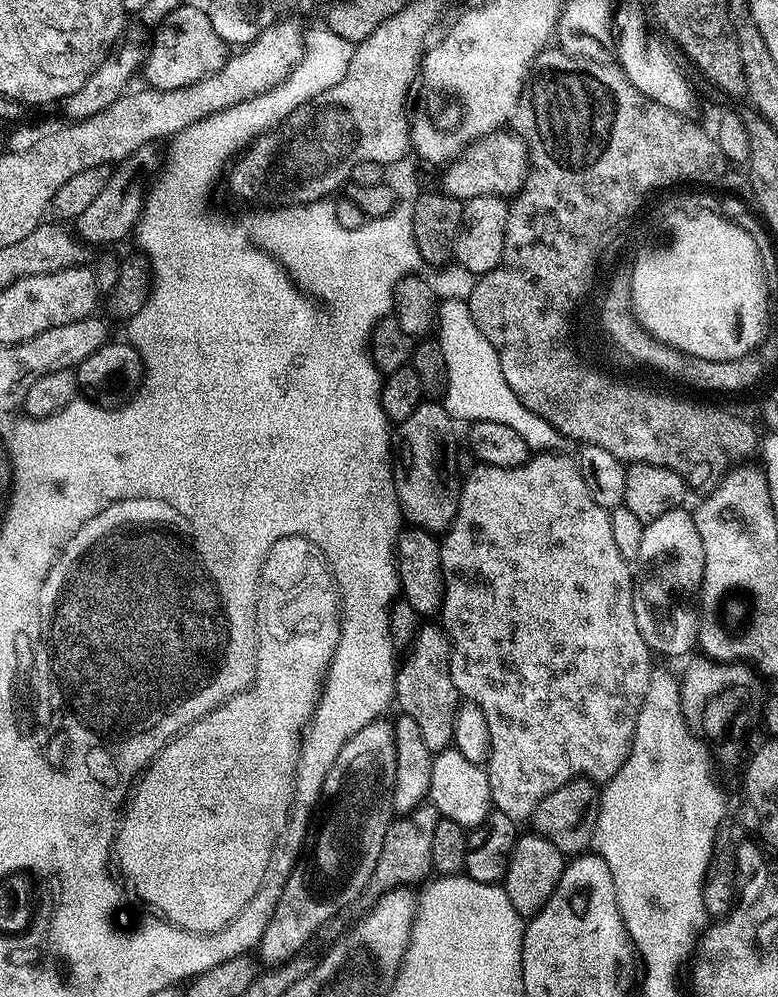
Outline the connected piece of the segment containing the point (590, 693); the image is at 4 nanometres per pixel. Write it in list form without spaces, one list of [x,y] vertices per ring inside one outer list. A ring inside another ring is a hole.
[[[542,452],[533,455],[522,466],[514,466],[513,468],[477,463],[476,468],[467,472],[463,477],[460,489],[460,505],[451,528],[443,533],[440,553],[442,554],[442,574],[444,575],[444,607],[440,610],[439,619],[442,621],[444,631],[448,634],[449,642],[452,644],[450,678],[454,678],[454,686],[460,691],[461,697],[469,704],[476,704],[478,710],[482,710],[482,714],[486,714],[486,726],[490,726],[490,744],[492,746],[486,771],[495,811],[506,814],[506,818],[511,820],[523,822],[523,820],[527,821],[531,817],[532,811],[536,809],[538,802],[542,802],[542,798],[546,798],[546,794],[554,794],[554,790],[558,790],[558,786],[566,786],[571,780],[583,778],[592,781],[597,786],[607,784],[608,781],[614,778],[614,774],[618,774],[618,770],[632,752],[632,739],[636,733],[638,710],[642,710],[642,698],[646,698],[646,690],[650,686],[650,678],[654,667],[654,661],[652,661],[654,653],[642,638],[642,630],[638,630],[638,622],[634,618],[634,598],[632,597],[633,569],[630,567],[629,561],[622,558],[618,545],[614,543],[614,530],[612,529],[612,517],[609,509],[598,506],[598,502],[594,502],[594,498],[590,498],[590,490],[586,490],[586,482],[582,482],[579,463],[573,457],[562,456],[558,452]]]

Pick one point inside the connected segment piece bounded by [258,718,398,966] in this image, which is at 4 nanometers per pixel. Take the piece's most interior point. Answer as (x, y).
(350, 820)

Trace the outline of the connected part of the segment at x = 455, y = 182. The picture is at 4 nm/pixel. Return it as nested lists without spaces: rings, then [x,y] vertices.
[[[497,130],[482,140],[473,140],[455,160],[444,169],[442,191],[460,201],[479,196],[511,198],[520,191],[528,168],[524,142],[508,130]]]

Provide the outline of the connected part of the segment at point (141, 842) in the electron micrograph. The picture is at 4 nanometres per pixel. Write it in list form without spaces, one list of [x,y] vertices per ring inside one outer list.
[[[287,536],[287,537],[286,537],[286,538],[278,538],[278,542],[274,542],[274,545],[275,545],[275,547],[274,547],[274,548],[273,548],[273,550],[272,550],[272,554],[271,554],[271,556],[270,556],[270,557],[269,557],[269,558],[268,558],[268,565],[267,565],[267,567],[266,567],[266,569],[265,569],[265,570],[264,570],[264,580],[263,580],[263,599],[260,599],[260,645],[261,645],[261,646],[260,646],[260,669],[259,669],[259,680],[256,680],[256,685],[255,685],[255,687],[254,687],[254,688],[252,688],[252,692],[248,692],[248,694],[247,694],[247,695],[244,695],[244,696],[240,696],[240,699],[238,699],[238,700],[234,700],[234,701],[232,701],[232,704],[229,704],[229,705],[228,705],[228,706],[227,706],[227,708],[224,708],[224,709],[221,709],[221,710],[220,710],[220,712],[218,712],[218,713],[217,713],[217,714],[215,714],[215,716],[209,716],[209,718],[208,718],[208,720],[206,720],[206,721],[205,721],[205,722],[203,722],[203,723],[202,723],[202,724],[200,724],[200,725],[196,725],[196,728],[193,728],[193,730],[192,730],[192,732],[189,732],[189,734],[188,734],[188,736],[184,736],[184,738],[183,738],[183,739],[182,739],[182,740],[180,740],[180,741],[176,741],[176,744],[174,744],[174,745],[172,745],[172,748],[163,748],[163,749],[162,749],[162,750],[161,750],[161,751],[160,751],[160,753],[159,753],[159,754],[157,754],[157,756],[156,756],[156,758],[155,758],[155,760],[153,760],[153,761],[152,761],[152,763],[151,763],[151,764],[149,764],[149,765],[148,765],[148,767],[147,767],[147,768],[145,768],[145,769],[144,769],[144,771],[143,771],[143,773],[142,773],[142,775],[141,775],[141,776],[140,776],[140,777],[139,777],[139,780],[138,780],[138,783],[137,783],[137,784],[136,784],[136,785],[135,785],[135,788],[134,788],[134,791],[133,791],[133,792],[132,792],[132,793],[131,793],[131,796],[130,796],[130,803],[129,803],[129,804],[128,804],[128,805],[127,805],[127,808],[126,808],[126,811],[125,811],[125,812],[124,812],[124,813],[123,813],[123,816],[122,816],[122,826],[120,826],[120,827],[117,827],[117,829],[116,829],[116,842],[115,842],[115,845],[114,845],[114,860],[115,860],[115,863],[116,863],[116,864],[117,864],[117,865],[118,865],[118,864],[119,864],[119,863],[120,863],[120,868],[121,868],[121,870],[122,870],[122,871],[124,871],[124,872],[125,872],[125,874],[126,874],[126,875],[128,875],[128,880],[129,880],[129,881],[128,881],[128,880],[127,880],[127,883],[128,883],[128,884],[129,884],[129,885],[130,885],[130,888],[131,888],[131,884],[130,884],[130,883],[132,883],[132,888],[133,888],[133,890],[134,890],[134,891],[136,891],[136,892],[137,892],[137,894],[138,894],[138,895],[140,895],[140,896],[141,896],[141,898],[142,898],[142,899],[144,899],[144,900],[145,900],[145,902],[146,902],[146,903],[148,903],[148,904],[149,904],[149,906],[150,906],[150,907],[152,907],[152,908],[149,908],[149,909],[152,909],[152,910],[155,910],[155,911],[156,911],[156,912],[157,912],[157,913],[159,913],[159,915],[160,915],[160,916],[161,916],[161,917],[164,917],[164,918],[165,918],[165,919],[166,919],[166,920],[167,920],[167,921],[168,921],[168,922],[169,922],[169,923],[173,923],[173,924],[176,924],[176,925],[178,925],[178,926],[179,926],[179,927],[180,927],[180,928],[184,928],[184,929],[188,929],[188,930],[190,930],[190,931],[191,931],[191,932],[216,932],[216,931],[218,931],[218,930],[219,930],[219,929],[222,929],[222,928],[224,928],[224,927],[225,927],[225,925],[227,925],[227,924],[228,924],[228,923],[229,923],[229,922],[230,922],[230,921],[232,921],[232,920],[233,920],[233,919],[234,919],[234,918],[238,918],[238,914],[239,914],[239,913],[240,913],[240,912],[241,912],[241,911],[242,911],[242,909],[243,909],[243,908],[245,908],[245,906],[246,906],[246,905],[247,905],[247,904],[248,904],[248,903],[249,903],[249,902],[250,902],[250,898],[254,898],[254,894],[258,894],[258,890],[259,890],[259,889],[260,889],[260,888],[261,888],[261,887],[262,887],[262,885],[264,885],[264,884],[265,884],[265,882],[266,882],[266,877],[267,877],[267,876],[264,876],[264,875],[266,875],[266,874],[267,874],[267,872],[268,872],[268,863],[270,863],[270,862],[271,862],[271,860],[272,860],[272,851],[274,851],[274,850],[275,850],[275,848],[276,848],[276,839],[278,839],[278,838],[279,838],[279,836],[280,836],[280,834],[279,834],[279,832],[280,832],[280,831],[282,831],[282,830],[283,830],[283,832],[284,832],[284,831],[285,831],[285,829],[287,829],[287,828],[288,828],[288,827],[289,827],[289,823],[290,823],[290,813],[291,813],[291,811],[292,811],[292,809],[293,809],[293,807],[294,807],[294,797],[295,797],[295,795],[296,795],[296,767],[297,767],[297,766],[298,766],[298,762],[299,762],[299,761],[300,761],[300,747],[301,747],[301,745],[302,745],[302,737],[303,737],[303,736],[304,736],[304,734],[305,734],[305,732],[306,732],[306,729],[307,729],[307,727],[308,727],[308,725],[309,725],[309,723],[310,723],[310,721],[311,721],[311,719],[312,719],[312,717],[313,717],[313,716],[315,716],[315,715],[316,715],[316,706],[317,706],[317,704],[319,704],[319,703],[320,703],[320,696],[321,696],[321,693],[322,693],[322,692],[323,692],[323,691],[324,691],[324,689],[325,689],[325,687],[326,687],[326,677],[327,677],[327,674],[328,674],[328,667],[329,667],[329,666],[331,666],[331,665],[332,665],[332,659],[333,659],[333,658],[334,658],[334,654],[335,654],[335,653],[336,653],[336,647],[337,647],[337,646],[338,646],[338,642],[339,642],[339,641],[340,641],[340,618],[341,618],[341,615],[342,615],[342,605],[341,605],[341,602],[340,602],[340,589],[339,589],[339,588],[337,588],[337,586],[336,586],[336,578],[335,578],[335,576],[333,576],[333,575],[332,575],[332,569],[331,569],[331,568],[329,568],[329,566],[328,566],[328,558],[327,558],[327,555],[326,555],[326,553],[325,553],[325,552],[324,552],[324,551],[322,551],[322,549],[321,549],[321,548],[319,548],[319,547],[318,547],[318,546],[314,546],[314,542],[310,542],[310,541],[309,541],[309,540],[307,540],[307,539],[306,539],[306,537],[305,537],[305,536]]]

